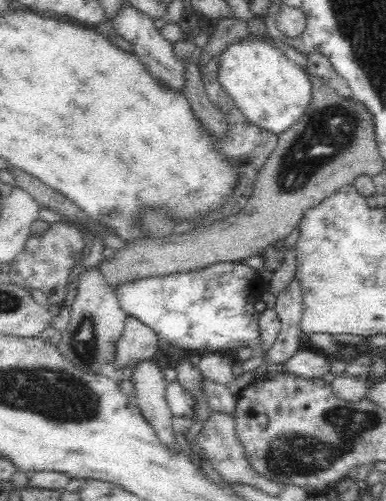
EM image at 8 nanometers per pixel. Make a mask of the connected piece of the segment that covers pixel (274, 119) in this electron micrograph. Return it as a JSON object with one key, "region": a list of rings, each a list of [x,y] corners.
{"region":[[[243,38],[221,50],[219,57],[217,79],[249,122],[279,135],[307,110],[311,100],[308,72],[287,59],[272,44],[256,38]]]}

